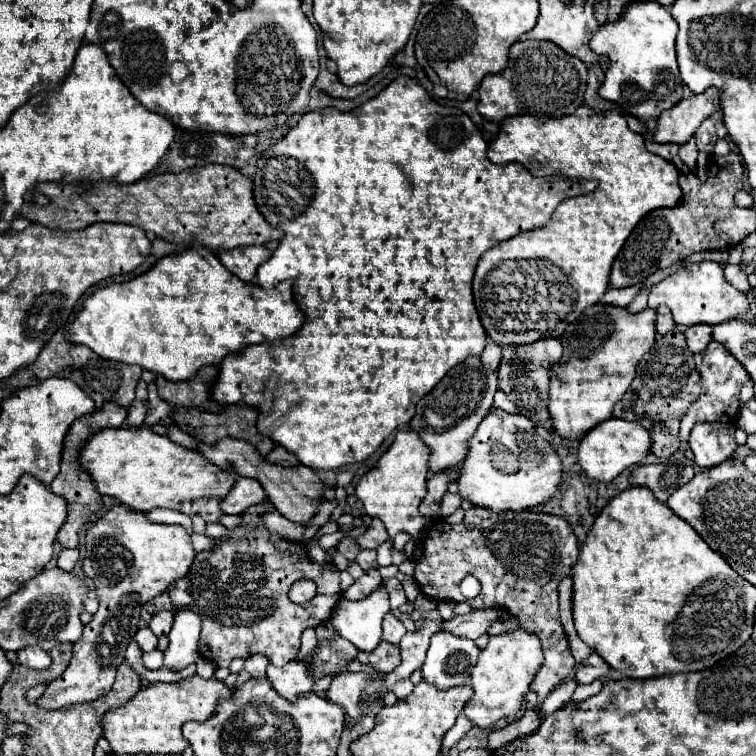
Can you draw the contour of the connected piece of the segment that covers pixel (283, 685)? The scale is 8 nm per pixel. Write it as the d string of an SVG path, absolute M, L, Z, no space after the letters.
M291 660L283 668L269 664L267 666L267 678L271 680L273 688L289 702L297 700L299 694L311 692L313 684L315 684L315 678L309 672L307 660Z

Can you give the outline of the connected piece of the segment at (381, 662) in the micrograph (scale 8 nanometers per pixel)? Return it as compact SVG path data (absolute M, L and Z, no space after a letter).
M379 642L379 646L373 652L359 652L357 660L365 662L365 664L371 664L371 666L383 670L383 672L389 672L389 670L395 670L399 666L401 650L395 644Z

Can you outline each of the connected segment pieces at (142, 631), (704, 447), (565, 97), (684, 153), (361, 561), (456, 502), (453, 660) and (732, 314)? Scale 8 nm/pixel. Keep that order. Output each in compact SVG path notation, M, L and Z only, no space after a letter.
M139 628L135 634L135 642L141 652L151 652L157 648L157 636L151 632L151 628Z
M721 422L695 424L689 436L689 448L695 454L695 464L701 468L713 468L729 460L737 448L733 434L735 424Z
M525 40L515 42L509 52L509 64L503 72L485 76L479 86L477 110L481 116L493 122L503 122L515 114L531 114L539 120L561 118L573 114L583 104L583 92L587 84L585 64L561 50L553 42Z
M691 138L689 142L685 142L685 144L679 146L679 158L689 168L695 168L695 164L697 164L697 144L695 144L695 138Z
M361 550L355 562L357 562L363 570L377 568L377 552L375 552L375 550Z
M447 492L445 496L443 496L443 502L441 502L441 516L451 516L459 506L461 506L461 494L451 494L451 492Z
M435 632L421 668L423 680L441 690L467 684L471 668L477 664L479 652L481 648L473 640L453 636L451 632Z
M717 262L691 264L655 284L649 292L649 308L657 308L661 304L669 306L669 310L673 312L673 320L681 326L693 326L693 324L715 326L725 320L739 318L749 310L747 296L725 280L723 268Z

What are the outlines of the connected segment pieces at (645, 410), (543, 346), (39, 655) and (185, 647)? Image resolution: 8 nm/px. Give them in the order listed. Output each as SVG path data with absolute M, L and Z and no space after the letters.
M671 330L663 338L659 336L653 348L643 356L637 366L637 376L625 396L617 402L613 416L639 422L651 436L651 452L659 458L667 458L679 450L679 422L687 408L699 398L701 380L693 362L693 352L685 344L681 330Z
M543 338L531 344L517 344L517 346L501 346L503 358L497 368L499 374L499 388L509 392L509 398L515 398L517 408L521 414L529 416L533 422L543 422L549 418L549 380L551 380L551 366L561 360L563 348L557 338Z
M23 648L17 652L19 656L19 664L33 668L33 670L45 670L51 664L51 656L49 652L41 650L41 648Z
M191 610L175 612L175 622L169 632L169 646L163 652L163 666L179 672L199 658L201 618Z

